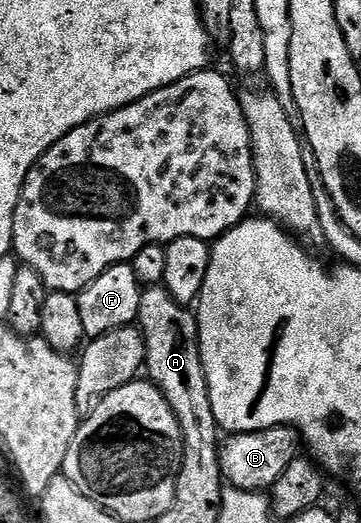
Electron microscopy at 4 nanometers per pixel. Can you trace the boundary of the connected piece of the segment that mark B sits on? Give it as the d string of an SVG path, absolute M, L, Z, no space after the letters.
M274 426L268 430L254 430L252 434L231 434L228 439L220 445L219 463L224 479L234 489L244 492L270 491L301 450L301 435L293 426Z

